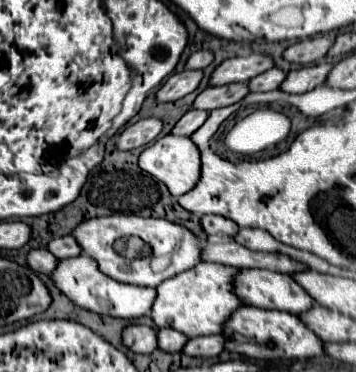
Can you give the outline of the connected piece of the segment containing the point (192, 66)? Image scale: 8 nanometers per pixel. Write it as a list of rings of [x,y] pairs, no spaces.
[[[199,50],[195,52],[189,60],[187,60],[187,70],[203,70],[205,66],[209,66],[213,62],[213,54],[209,50]]]

